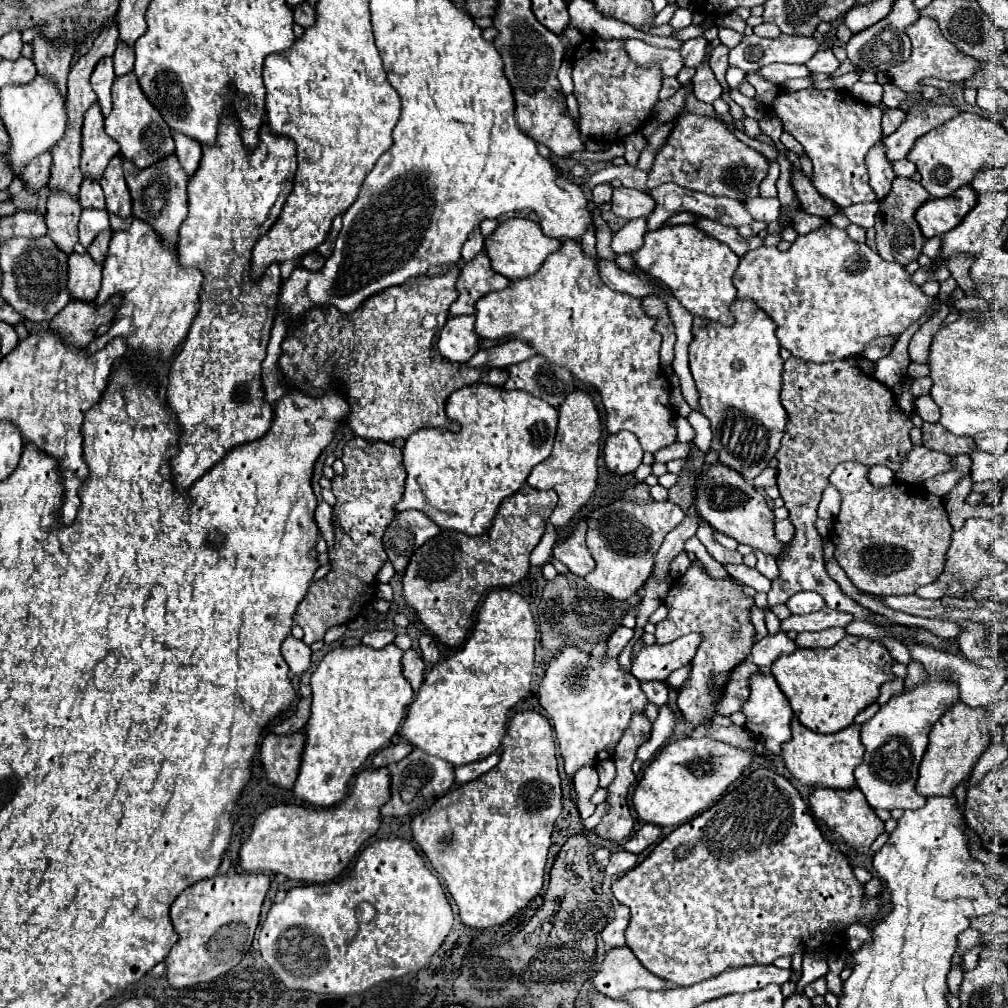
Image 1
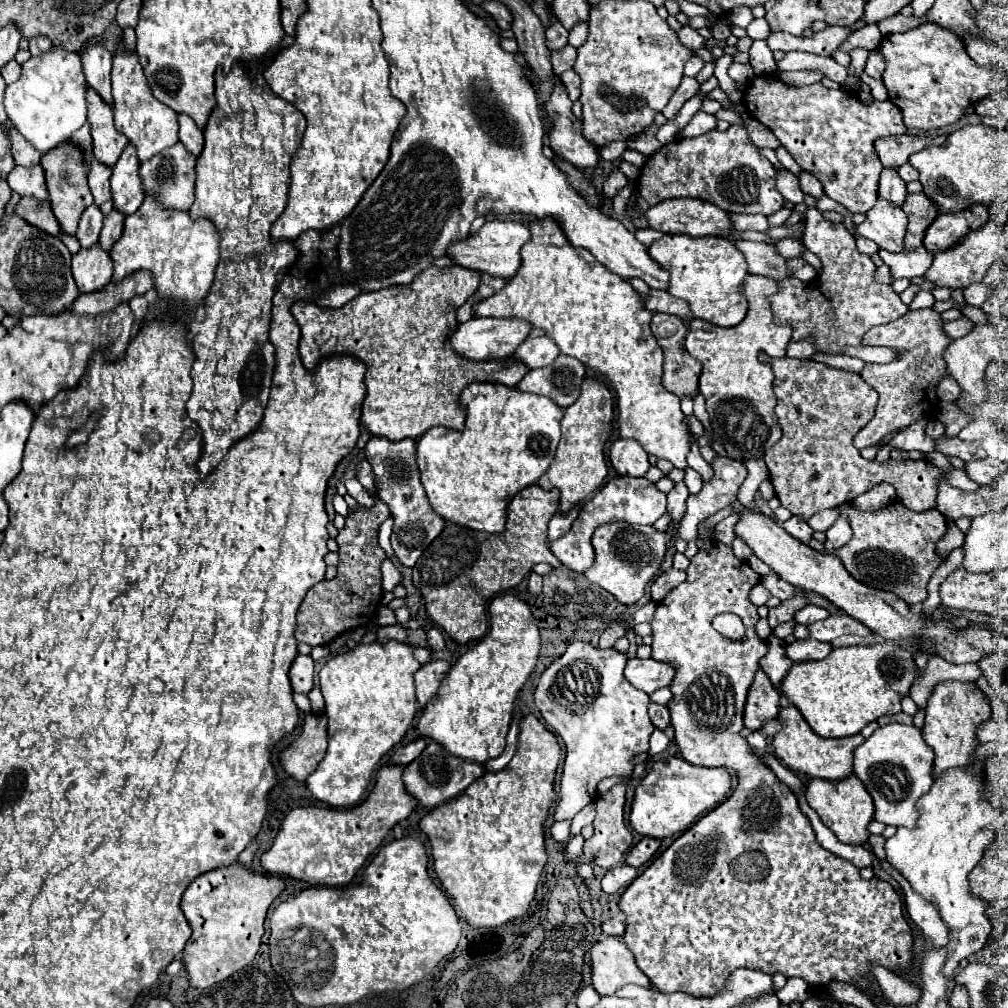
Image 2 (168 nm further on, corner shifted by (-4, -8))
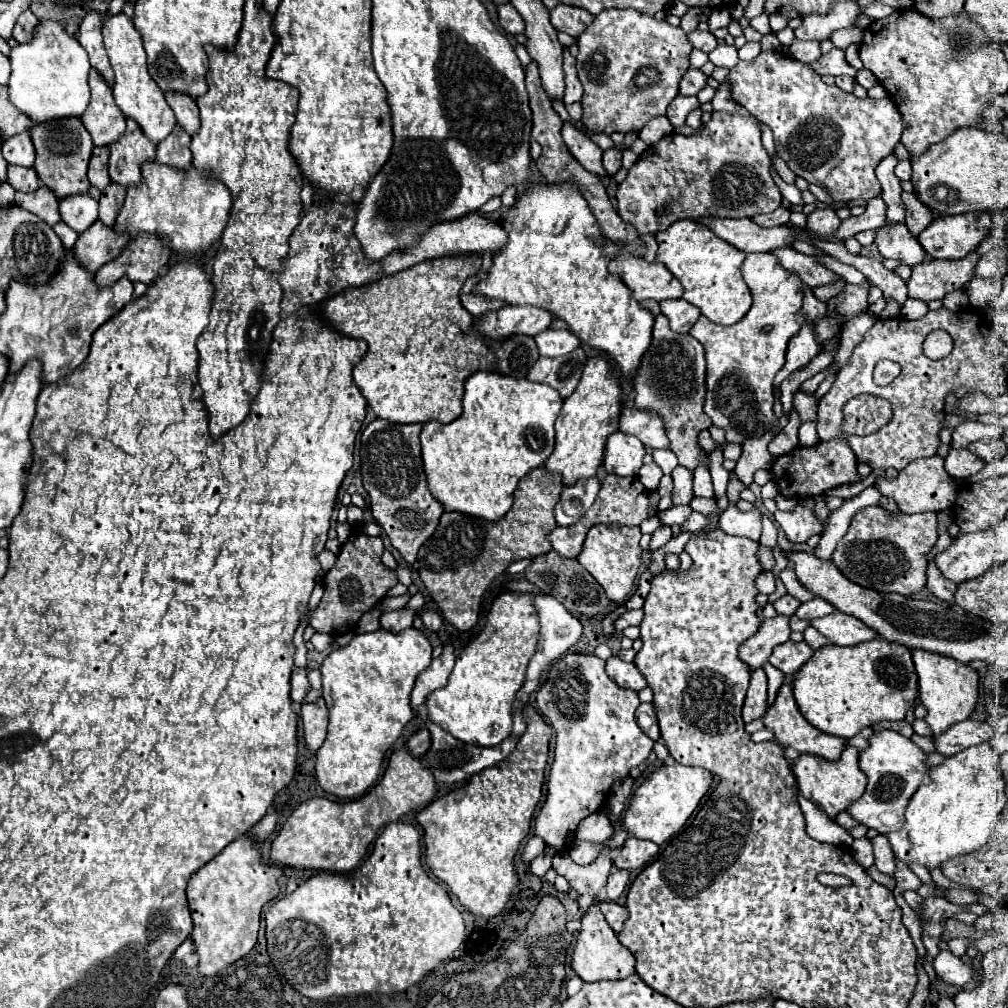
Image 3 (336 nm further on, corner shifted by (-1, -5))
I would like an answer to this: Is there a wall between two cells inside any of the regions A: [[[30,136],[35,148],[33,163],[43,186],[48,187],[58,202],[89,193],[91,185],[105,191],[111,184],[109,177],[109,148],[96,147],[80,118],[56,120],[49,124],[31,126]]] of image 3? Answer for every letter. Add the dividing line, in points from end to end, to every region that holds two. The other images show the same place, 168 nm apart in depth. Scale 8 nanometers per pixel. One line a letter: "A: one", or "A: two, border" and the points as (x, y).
A: two, border (95, 146), (91, 150), (86, 171), (87, 180), (91, 184)

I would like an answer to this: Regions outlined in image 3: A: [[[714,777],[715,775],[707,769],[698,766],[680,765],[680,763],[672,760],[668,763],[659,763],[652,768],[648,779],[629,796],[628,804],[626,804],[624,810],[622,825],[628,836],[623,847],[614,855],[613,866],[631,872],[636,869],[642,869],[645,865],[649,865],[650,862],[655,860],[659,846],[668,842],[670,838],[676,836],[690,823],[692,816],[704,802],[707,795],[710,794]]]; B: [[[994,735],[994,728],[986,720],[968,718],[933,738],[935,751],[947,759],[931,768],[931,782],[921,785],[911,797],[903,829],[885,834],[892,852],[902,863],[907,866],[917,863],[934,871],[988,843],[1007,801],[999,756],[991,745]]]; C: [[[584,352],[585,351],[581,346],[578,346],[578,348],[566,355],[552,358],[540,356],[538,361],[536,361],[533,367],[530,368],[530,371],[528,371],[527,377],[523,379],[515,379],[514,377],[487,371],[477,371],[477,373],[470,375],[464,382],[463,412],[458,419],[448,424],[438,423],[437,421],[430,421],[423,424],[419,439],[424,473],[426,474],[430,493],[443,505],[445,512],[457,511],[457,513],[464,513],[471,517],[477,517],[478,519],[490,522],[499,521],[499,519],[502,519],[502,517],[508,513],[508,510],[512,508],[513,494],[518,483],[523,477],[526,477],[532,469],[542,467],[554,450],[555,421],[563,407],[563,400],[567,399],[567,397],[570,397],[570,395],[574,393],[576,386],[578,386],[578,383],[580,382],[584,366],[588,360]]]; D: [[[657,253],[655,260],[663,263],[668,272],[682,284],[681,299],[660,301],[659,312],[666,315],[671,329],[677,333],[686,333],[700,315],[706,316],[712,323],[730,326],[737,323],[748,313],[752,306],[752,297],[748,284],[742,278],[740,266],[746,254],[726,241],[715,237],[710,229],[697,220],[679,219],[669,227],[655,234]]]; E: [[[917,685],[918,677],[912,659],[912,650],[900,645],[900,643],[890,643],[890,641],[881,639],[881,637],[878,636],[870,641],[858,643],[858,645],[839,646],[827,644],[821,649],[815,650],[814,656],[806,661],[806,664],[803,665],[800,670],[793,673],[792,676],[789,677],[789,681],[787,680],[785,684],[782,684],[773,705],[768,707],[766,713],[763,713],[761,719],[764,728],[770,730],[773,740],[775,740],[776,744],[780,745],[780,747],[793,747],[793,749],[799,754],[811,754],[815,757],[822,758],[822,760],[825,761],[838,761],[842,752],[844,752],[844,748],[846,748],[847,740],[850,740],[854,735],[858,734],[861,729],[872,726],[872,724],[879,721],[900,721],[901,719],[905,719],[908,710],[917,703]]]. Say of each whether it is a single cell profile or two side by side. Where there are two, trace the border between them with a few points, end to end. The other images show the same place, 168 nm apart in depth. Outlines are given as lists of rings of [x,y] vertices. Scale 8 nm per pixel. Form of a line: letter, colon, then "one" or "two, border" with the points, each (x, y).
A: two, border (628, 835), (632, 834), (638, 838), (656, 842), (659, 845)
B: two, border (990, 740), (985, 740), (947, 756)
C: two, border (524, 379), (533, 382), (543, 382), (551, 386), (563, 399)
D: two, border (681, 299), (683, 298), (693, 304), (701, 314)
E: two, border (789, 680), (793, 699), (799, 712), (819, 730), (847, 739)

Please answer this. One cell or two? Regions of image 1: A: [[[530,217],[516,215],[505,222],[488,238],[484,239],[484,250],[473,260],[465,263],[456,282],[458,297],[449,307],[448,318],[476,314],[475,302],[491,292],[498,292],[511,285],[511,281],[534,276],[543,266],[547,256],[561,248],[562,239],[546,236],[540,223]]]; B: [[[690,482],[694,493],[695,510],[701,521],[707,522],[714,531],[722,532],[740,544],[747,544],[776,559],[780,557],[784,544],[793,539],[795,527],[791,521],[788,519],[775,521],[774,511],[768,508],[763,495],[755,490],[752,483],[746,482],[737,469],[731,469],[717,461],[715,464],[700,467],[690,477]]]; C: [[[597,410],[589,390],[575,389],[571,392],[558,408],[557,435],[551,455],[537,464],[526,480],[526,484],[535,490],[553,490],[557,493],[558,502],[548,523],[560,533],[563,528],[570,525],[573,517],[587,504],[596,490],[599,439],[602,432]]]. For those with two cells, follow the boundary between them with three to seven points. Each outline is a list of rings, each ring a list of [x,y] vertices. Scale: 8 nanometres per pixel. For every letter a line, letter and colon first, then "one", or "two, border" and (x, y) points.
A: two, border (484, 249), (490, 260), (490, 265), (496, 271), (512, 280)
B: two, border (776, 521), (773, 526), (774, 536), (783, 545)
C: one

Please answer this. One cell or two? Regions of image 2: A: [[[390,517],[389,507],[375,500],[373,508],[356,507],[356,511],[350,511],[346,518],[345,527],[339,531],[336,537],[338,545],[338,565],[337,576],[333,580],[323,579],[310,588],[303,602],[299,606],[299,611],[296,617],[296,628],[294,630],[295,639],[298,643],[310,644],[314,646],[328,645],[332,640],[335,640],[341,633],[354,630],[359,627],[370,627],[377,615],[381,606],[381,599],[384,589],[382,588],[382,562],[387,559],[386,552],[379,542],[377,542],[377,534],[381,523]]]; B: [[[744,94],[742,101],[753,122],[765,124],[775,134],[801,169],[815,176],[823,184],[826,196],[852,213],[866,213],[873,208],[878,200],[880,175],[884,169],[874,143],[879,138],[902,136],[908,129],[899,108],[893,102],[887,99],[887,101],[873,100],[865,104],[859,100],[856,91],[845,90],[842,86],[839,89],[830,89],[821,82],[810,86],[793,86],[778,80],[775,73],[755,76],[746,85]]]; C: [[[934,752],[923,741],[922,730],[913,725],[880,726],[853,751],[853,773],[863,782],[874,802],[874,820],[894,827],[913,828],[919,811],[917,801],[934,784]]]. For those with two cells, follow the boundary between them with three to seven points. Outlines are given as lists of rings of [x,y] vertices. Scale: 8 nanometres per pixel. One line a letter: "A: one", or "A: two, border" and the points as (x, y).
A: one
B: one
C: one

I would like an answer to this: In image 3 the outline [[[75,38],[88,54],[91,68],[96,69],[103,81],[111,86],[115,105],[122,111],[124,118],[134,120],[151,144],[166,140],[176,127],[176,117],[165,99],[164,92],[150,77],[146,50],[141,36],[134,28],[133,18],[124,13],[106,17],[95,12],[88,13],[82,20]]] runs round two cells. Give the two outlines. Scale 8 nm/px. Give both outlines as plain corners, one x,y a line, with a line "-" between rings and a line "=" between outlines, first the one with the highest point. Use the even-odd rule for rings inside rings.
88,13
82,20
75,38
88,54
91,68
96,69
99,76
103,77
103,81
106,81
108,86
113,86
115,77
101,32
103,20
104,17
99,16
99,13
=
124,13
107,15
104,17
101,32
115,77
114,84
111,86
115,105
122,111
125,119
135,121
143,136
151,141
151,144
166,140
176,127
176,117
165,99
164,92
150,77
146,50
141,36
134,28
133,18
129,18

